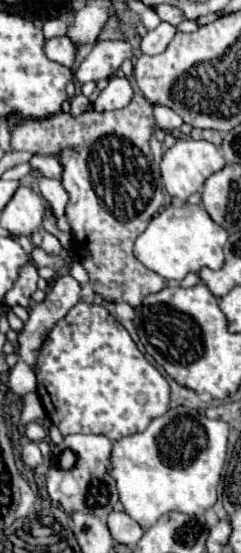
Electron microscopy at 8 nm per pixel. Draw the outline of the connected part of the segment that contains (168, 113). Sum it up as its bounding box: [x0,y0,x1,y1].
[154,106,182,132]

